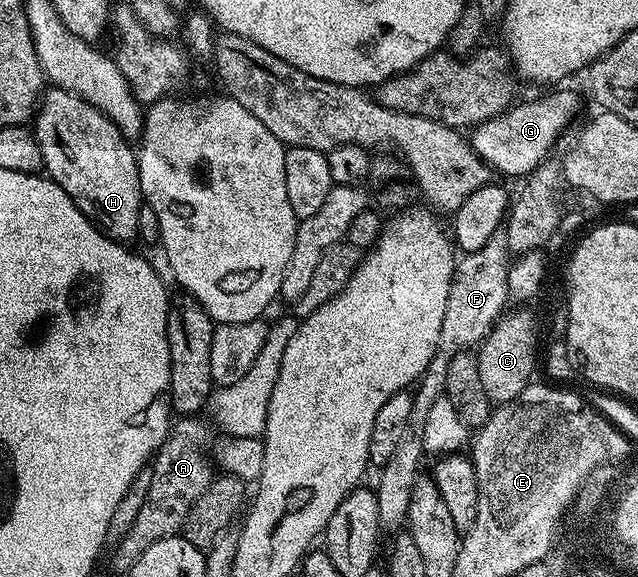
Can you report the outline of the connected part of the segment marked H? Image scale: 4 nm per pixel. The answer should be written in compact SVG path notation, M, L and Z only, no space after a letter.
M49 88L34 114L34 136L44 160L42 169L113 241L132 243L140 232L140 176L133 146L98 107L65 89Z

